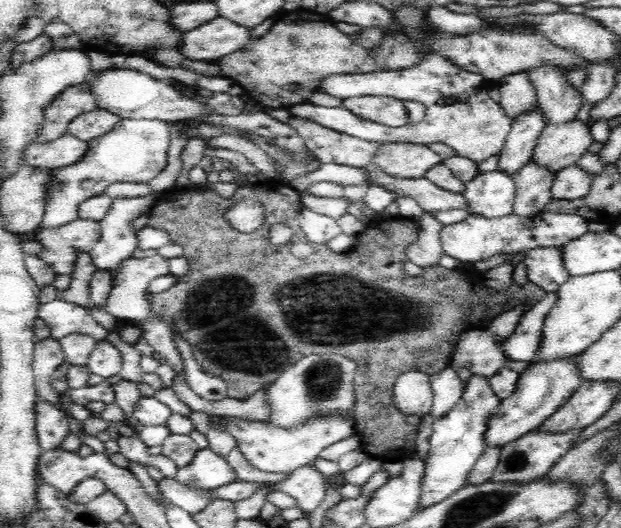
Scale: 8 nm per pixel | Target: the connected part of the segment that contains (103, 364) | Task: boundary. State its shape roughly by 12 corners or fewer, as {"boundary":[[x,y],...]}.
{"boundary":[[97,340],[87,364],[107,378],[122,371],[122,352]]}

